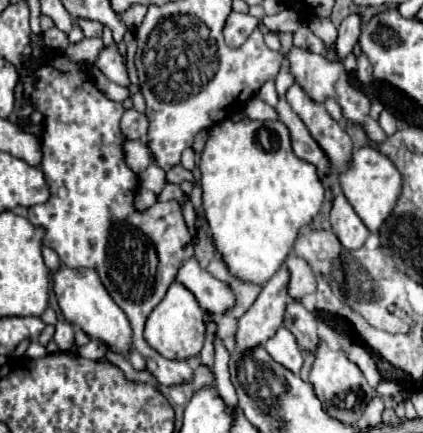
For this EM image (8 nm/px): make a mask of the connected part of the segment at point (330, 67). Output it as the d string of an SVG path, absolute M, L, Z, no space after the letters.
M292 48L288 52L288 58L290 58L290 70L296 78L296 82L304 88L304 92L314 100L314 102L324 102L326 98L334 98L342 109L342 114L346 118L346 122L352 122L356 126L362 126L366 136L374 142L374 144L382 144L386 140L386 134L384 130L380 128L380 124L370 116L370 100L360 92L359 88L354 86L344 66L340 62L330 62L326 60L324 56L320 54L312 54L308 50L302 50L302 48Z

